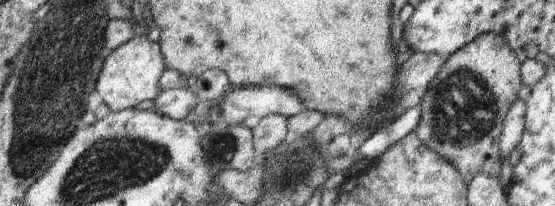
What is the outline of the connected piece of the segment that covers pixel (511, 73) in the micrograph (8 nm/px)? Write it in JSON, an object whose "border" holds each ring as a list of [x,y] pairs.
{"border":[[[493,33],[476,36],[446,56],[437,76],[430,80],[418,104],[417,140],[452,164],[465,186],[475,174],[487,174],[497,179],[501,124],[521,85],[520,64],[503,36]]]}

